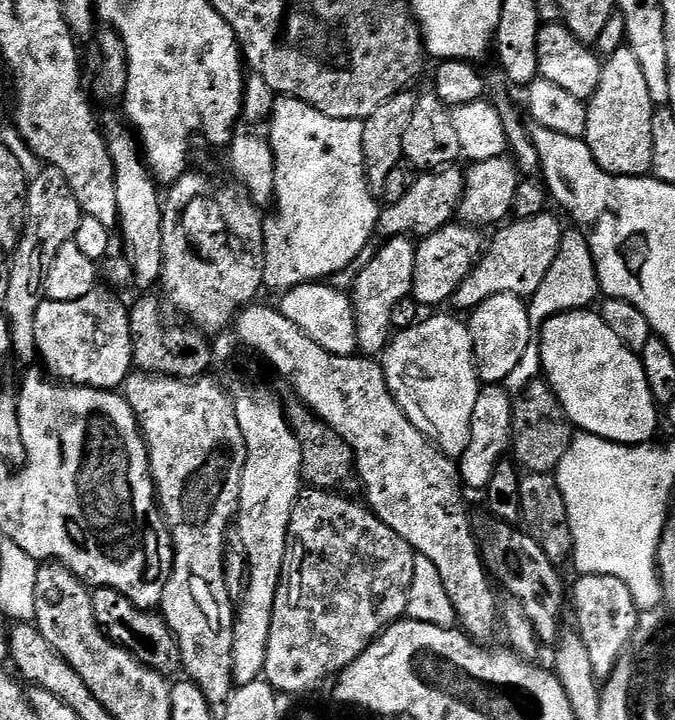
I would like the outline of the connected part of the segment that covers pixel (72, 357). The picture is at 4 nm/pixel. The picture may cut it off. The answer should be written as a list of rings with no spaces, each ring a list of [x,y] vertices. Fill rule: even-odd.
[[[97,286],[90,294],[70,302],[41,299],[36,311],[36,351],[57,379],[75,387],[113,391],[123,385],[134,368],[130,308],[115,296],[115,291],[103,287]]]

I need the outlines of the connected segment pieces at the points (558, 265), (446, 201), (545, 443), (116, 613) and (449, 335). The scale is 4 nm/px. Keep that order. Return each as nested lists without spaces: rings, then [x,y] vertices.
[[[575,230],[565,231],[558,258],[554,258],[554,266],[542,278],[542,286],[527,301],[529,320],[533,329],[539,330],[550,318],[554,318],[563,312],[575,312],[577,310],[587,309],[596,300],[596,296],[601,295],[600,279],[596,277],[596,267],[594,258],[590,254],[588,237],[583,231]]]
[[[449,166],[439,170],[428,170],[420,176],[408,189],[404,192],[404,197],[401,200],[396,200],[387,209],[386,207],[381,211],[380,219],[378,221],[379,235],[384,235],[384,238],[391,238],[393,236],[406,236],[409,238],[423,238],[434,234],[438,230],[442,230],[447,224],[453,223],[455,214],[461,207],[464,198],[464,180],[465,173],[459,172],[459,167]]]
[[[543,378],[531,380],[524,387],[522,394],[515,397],[512,406],[512,438],[510,441],[511,455],[516,455],[516,460],[522,467],[528,468],[532,474],[552,474],[555,473],[557,466],[562,462],[566,450],[572,445],[574,435],[574,425],[569,420],[567,414],[562,410],[554,390],[548,385],[548,381]]]
[[[113,588],[95,589],[92,592],[92,605],[94,606],[94,618],[115,644],[121,644],[126,651],[131,652],[143,664],[155,669],[156,672],[173,674],[172,672],[181,671],[176,636],[162,615],[146,608],[140,608],[123,592]]]
[[[432,316],[410,326],[389,342],[382,367],[406,418],[441,452],[459,458],[470,446],[474,406],[482,387],[469,325],[452,316]]]

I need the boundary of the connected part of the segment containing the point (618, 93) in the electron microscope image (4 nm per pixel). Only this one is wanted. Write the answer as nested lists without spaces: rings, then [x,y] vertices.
[[[621,46],[611,53],[609,60],[605,59],[600,71],[600,85],[598,90],[587,101],[588,121],[586,134],[583,139],[588,143],[587,151],[596,165],[611,176],[648,176],[654,162],[654,107],[650,89],[646,84],[642,66],[635,57],[634,50],[628,46]]]

